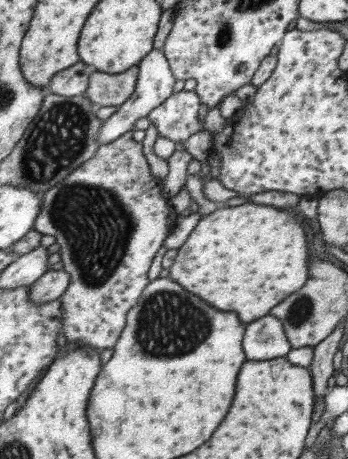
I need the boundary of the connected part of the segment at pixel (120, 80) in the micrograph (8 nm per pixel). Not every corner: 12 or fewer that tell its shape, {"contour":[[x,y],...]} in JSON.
{"contour":[[138,65],[93,72],[85,96],[118,108],[135,92]]}

